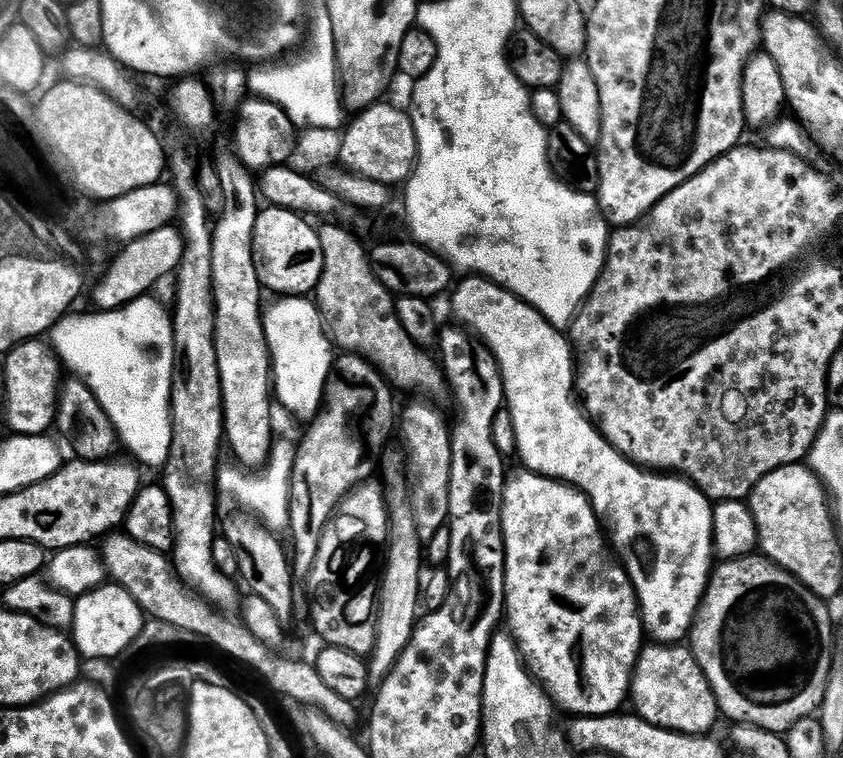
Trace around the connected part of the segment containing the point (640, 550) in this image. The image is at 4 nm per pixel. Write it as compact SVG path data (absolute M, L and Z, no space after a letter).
M469 275L467 278L455 285L452 296L452 312L457 316L461 325L467 326L477 337L482 338L483 343L488 345L493 356L496 358L496 365L500 367L500 373L504 379L504 399L506 401L506 412L512 415L512 432L516 435L516 448L520 451L520 456L524 459L523 467L529 472L537 472L539 476L546 476L550 480L561 481L581 492L588 497L592 503L597 517L606 529L610 537L611 547L624 571L632 580L632 586L636 590L636 599L640 606L640 615L644 625L644 631L653 641L661 644L675 645L677 642L689 635L692 630L692 621L696 619L696 612L700 609L700 602L704 599L704 591L708 589L708 581L714 571L714 549L712 546L712 509L708 497L703 496L697 488L689 484L683 478L673 478L668 474L657 474L651 470L645 470L628 460L611 442L607 440L596 428L596 425L588 419L587 415L578 407L577 401L571 400L574 396L574 349L569 337L561 329L558 329L541 314L537 308L531 308L529 304L520 300L512 292L507 292L505 288L499 288L490 280L485 280L478 276Z

